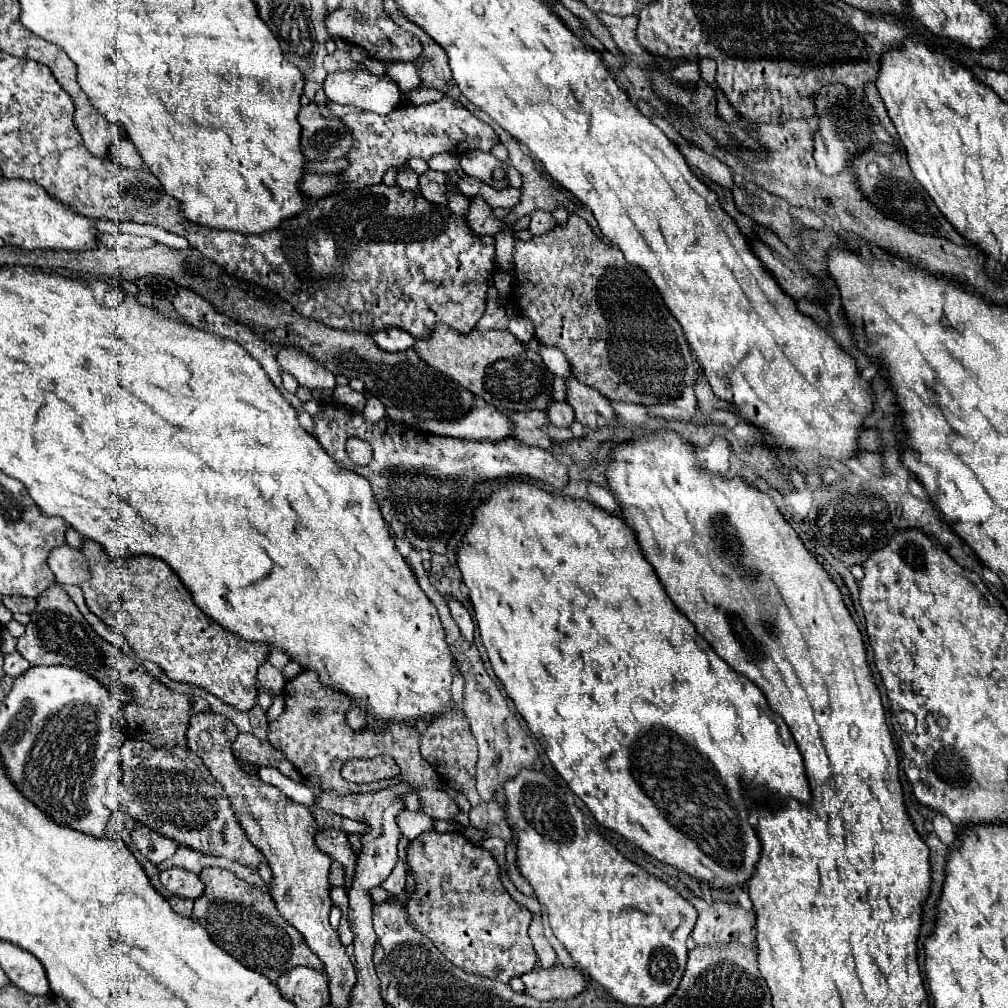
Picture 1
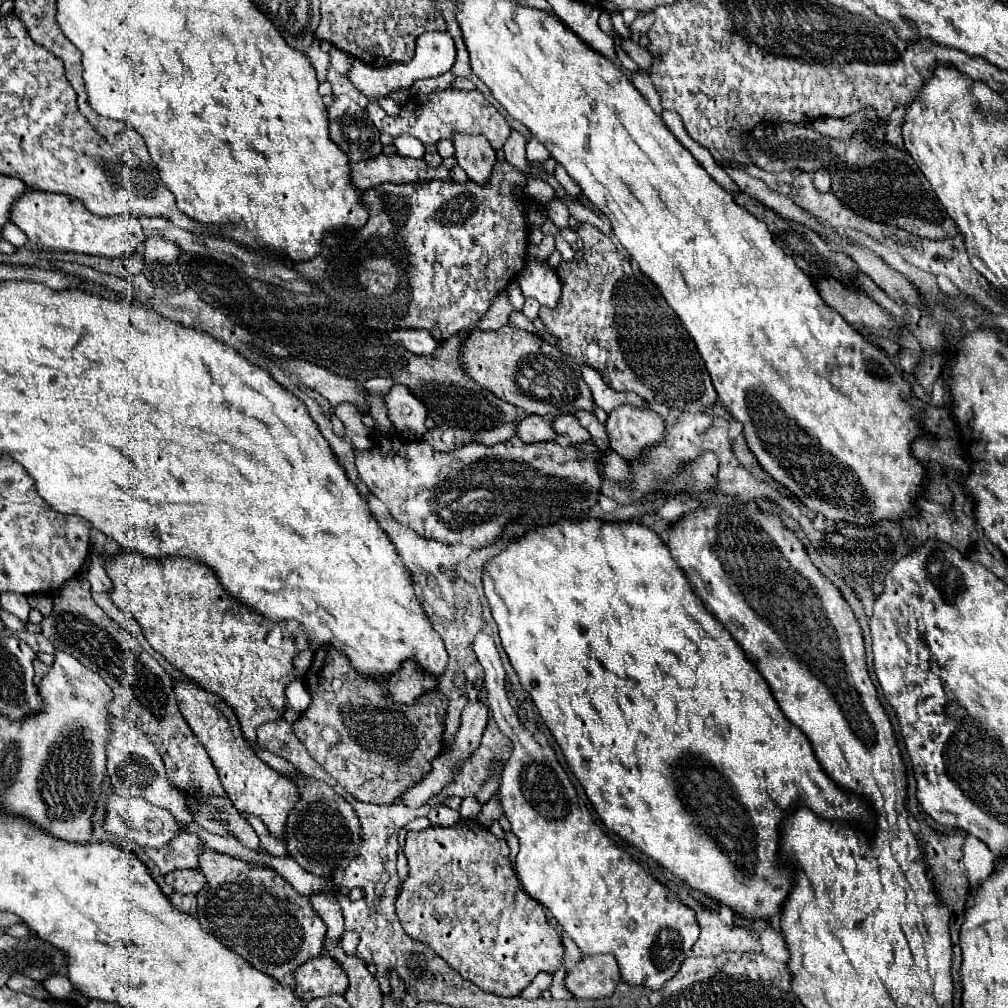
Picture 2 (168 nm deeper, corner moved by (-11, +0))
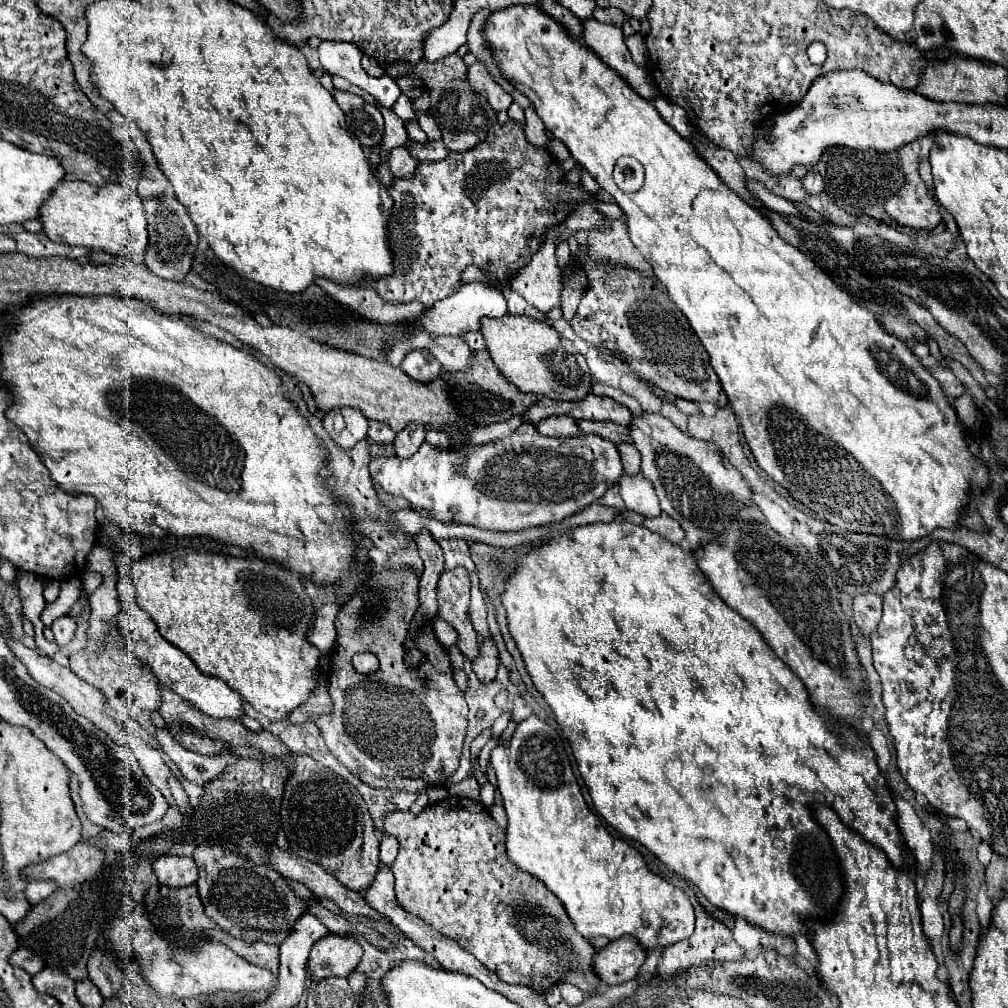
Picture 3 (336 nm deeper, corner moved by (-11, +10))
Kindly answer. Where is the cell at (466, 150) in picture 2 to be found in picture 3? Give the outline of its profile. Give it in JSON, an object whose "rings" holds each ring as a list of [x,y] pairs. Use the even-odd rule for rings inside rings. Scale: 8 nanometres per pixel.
{"rings":[[[456,52],[436,62],[422,60],[416,66],[410,66],[406,62],[394,62],[386,68],[386,74],[394,78],[404,74],[416,74],[418,78],[422,78],[426,88],[430,88],[430,114],[434,116],[436,124],[442,130],[442,142],[452,152],[466,152],[474,148],[474,144],[486,138],[490,126],[496,124],[496,112],[490,108],[484,96],[478,96],[478,92],[470,88],[470,82],[466,82],[466,72],[468,72],[468,66]]]}

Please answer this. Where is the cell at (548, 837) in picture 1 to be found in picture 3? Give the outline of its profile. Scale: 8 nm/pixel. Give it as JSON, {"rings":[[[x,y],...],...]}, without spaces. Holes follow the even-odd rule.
{"rings":[[[538,716],[522,720],[510,742],[500,744],[492,750],[490,764],[494,768],[498,792],[504,800],[508,816],[508,858],[518,868],[542,880],[546,888],[562,900],[570,920],[582,936],[608,936],[610,940],[616,940],[624,934],[632,934],[646,950],[650,950],[656,946],[672,946],[694,932],[694,910],[688,896],[680,888],[674,888],[652,870],[648,870],[640,852],[622,838],[614,840],[600,818],[588,808],[572,772],[570,756],[562,744],[562,738],[550,724],[546,724]]]}

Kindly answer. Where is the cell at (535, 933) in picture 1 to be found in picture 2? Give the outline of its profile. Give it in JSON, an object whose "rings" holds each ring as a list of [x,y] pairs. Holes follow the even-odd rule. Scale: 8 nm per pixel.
{"rings":[[[562,965],[553,975],[552,985],[549,990],[554,999],[561,1000],[573,998],[572,994],[570,994],[570,992],[568,992],[564,986],[564,978],[566,977],[566,974],[567,970],[565,966]]]}

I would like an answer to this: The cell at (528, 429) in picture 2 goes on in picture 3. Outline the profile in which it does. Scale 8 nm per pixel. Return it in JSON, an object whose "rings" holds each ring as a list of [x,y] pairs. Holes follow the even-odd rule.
{"rings":[[[548,416],[542,422],[538,422],[536,428],[542,436],[554,436],[554,438],[580,436],[580,428],[572,416]]]}

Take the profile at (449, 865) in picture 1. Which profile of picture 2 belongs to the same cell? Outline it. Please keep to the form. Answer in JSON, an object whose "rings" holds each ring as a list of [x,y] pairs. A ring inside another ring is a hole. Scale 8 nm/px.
{"rings":[[[462,818],[448,828],[408,832],[406,858],[410,878],[402,882],[400,896],[396,900],[396,914],[406,934],[434,948],[434,952],[456,968],[462,978],[498,996],[520,994],[538,972],[554,972],[564,956],[556,930],[546,922],[542,906],[522,890],[514,870],[510,868],[508,854],[510,850],[506,840],[496,838],[476,820]]]}

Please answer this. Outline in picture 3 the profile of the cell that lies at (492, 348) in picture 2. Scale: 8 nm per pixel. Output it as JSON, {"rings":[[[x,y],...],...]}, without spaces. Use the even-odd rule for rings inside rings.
{"rings":[[[506,314],[502,318],[484,318],[480,332],[502,374],[522,392],[536,392],[554,400],[582,400],[592,390],[590,368],[584,356],[550,324],[528,316]]]}

